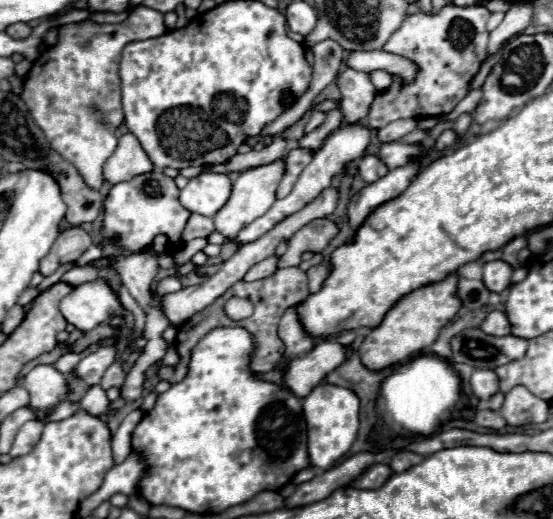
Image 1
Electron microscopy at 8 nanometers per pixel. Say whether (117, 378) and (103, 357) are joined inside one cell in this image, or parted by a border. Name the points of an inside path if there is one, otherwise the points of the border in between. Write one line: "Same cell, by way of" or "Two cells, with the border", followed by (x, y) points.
Two cells, with the border (99, 384), (101, 382), (102, 376), (104, 375), (104, 372), (108, 369), (108, 366), (111, 366), (113, 363), (118, 361)

